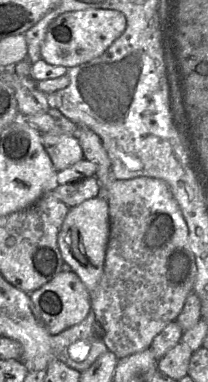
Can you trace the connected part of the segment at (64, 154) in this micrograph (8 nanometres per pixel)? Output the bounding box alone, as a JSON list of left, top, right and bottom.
[42,134,84,172]

